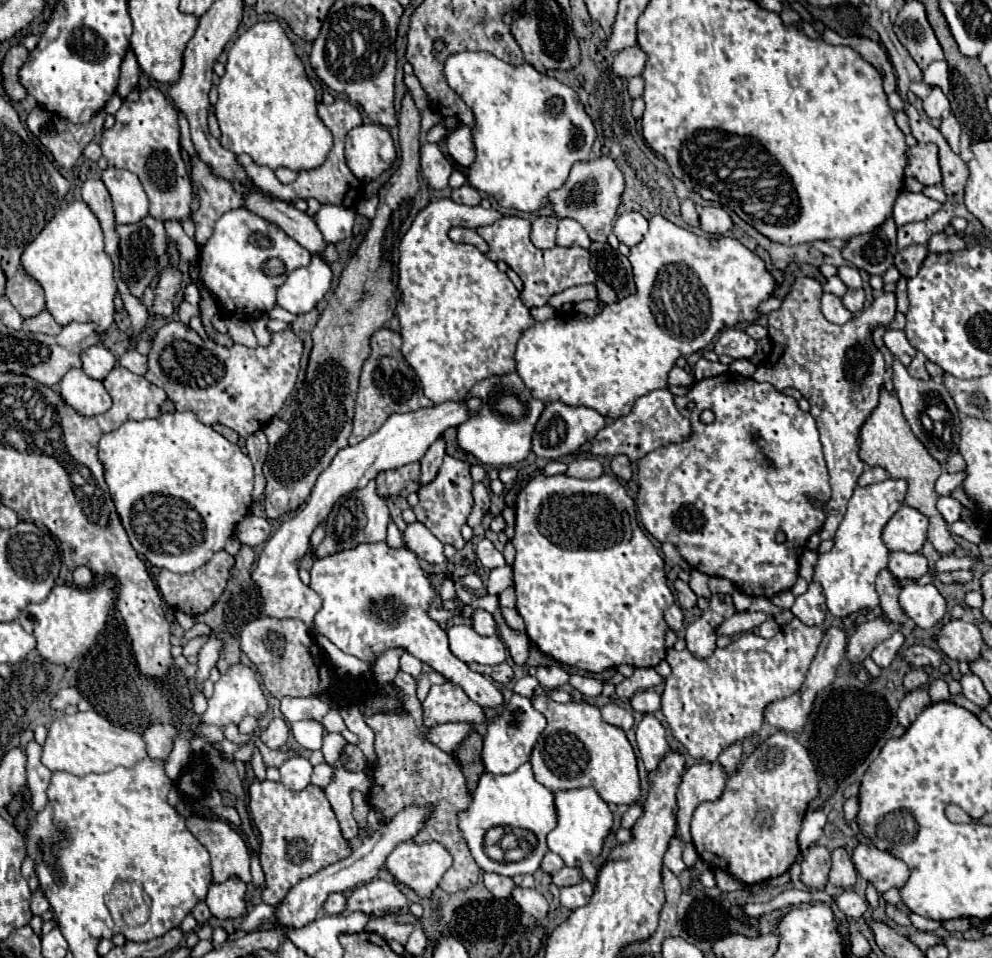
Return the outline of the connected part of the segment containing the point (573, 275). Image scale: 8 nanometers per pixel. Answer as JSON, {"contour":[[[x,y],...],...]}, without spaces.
{"contour":[[[510,215],[504,217],[492,225],[480,227],[478,235],[490,245],[488,257],[502,259],[512,267],[520,279],[524,281],[524,291],[522,291],[522,301],[526,307],[542,307],[548,303],[548,299],[556,293],[562,293],[568,287],[574,285],[584,285],[584,283],[594,283],[596,273],[590,269],[590,259],[588,251],[582,247],[552,247],[552,249],[538,249],[530,241],[530,221]]]}

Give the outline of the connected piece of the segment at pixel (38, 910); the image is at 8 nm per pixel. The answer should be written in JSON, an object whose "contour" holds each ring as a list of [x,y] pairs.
{"contour":[[[38,887],[38,891],[32,893],[30,909],[32,909],[34,915],[42,915],[42,913],[46,913],[50,909],[50,903],[48,903],[48,899],[46,899],[46,895],[44,895],[44,891],[40,887]]]}

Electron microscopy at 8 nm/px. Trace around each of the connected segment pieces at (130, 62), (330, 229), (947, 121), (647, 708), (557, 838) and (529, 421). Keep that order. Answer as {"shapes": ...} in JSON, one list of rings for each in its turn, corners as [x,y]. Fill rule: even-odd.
{"shapes":[[[[128,49],[120,67],[120,81],[118,81],[116,93],[124,99],[134,87],[138,87],[138,77],[140,77],[140,67],[138,67],[136,55],[132,49]]],[[[322,205],[318,213],[314,213],[314,221],[318,229],[322,231],[324,239],[328,243],[338,243],[352,235],[354,227],[354,211],[340,207],[340,205]]],[[[952,113],[942,117],[942,125],[940,125],[940,131],[942,131],[944,139],[948,141],[948,145],[952,147],[952,151],[960,153],[960,149],[958,149],[958,139],[960,139],[960,123],[956,121],[956,117],[954,117]]],[[[654,689],[648,691],[640,691],[630,699],[632,709],[640,711],[640,713],[654,713],[660,709],[660,701],[658,701],[658,693]]],[[[592,787],[558,791],[554,793],[554,801],[558,811],[558,825],[548,833],[548,849],[560,855],[568,867],[580,867],[586,861],[594,861],[600,855],[614,823],[614,815],[608,803]]],[[[512,373],[504,377],[492,377],[476,383],[468,395],[476,395],[482,399],[484,407],[480,413],[470,415],[466,423],[458,427],[458,445],[472,453],[484,465],[514,465],[528,457],[532,451],[532,433],[534,425],[544,411],[544,403],[532,399],[530,391],[524,387],[522,379]]]]}

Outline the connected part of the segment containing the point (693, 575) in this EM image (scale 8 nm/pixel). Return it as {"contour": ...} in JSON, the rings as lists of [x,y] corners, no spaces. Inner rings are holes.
{"contour":[[[698,569],[690,571],[690,589],[694,591],[697,597],[710,597],[710,589],[708,589],[708,575],[700,573]]]}

